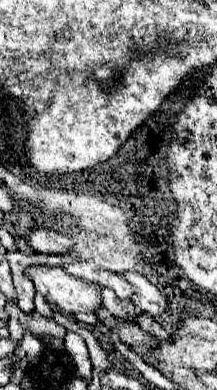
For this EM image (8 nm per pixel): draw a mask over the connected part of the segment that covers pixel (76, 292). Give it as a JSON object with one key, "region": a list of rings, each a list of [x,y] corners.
{"region":[[[31,266],[27,276],[45,300],[65,314],[95,312],[103,304],[99,286],[69,276],[61,266]]]}

